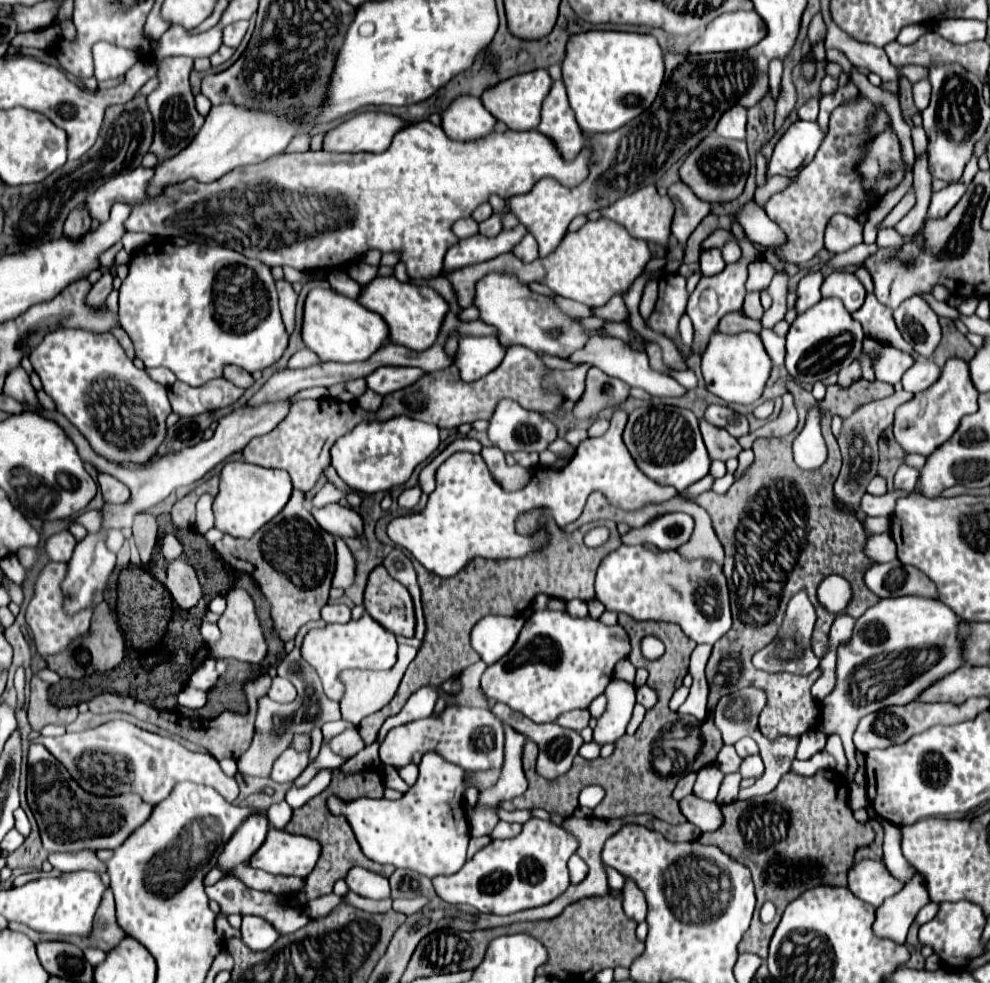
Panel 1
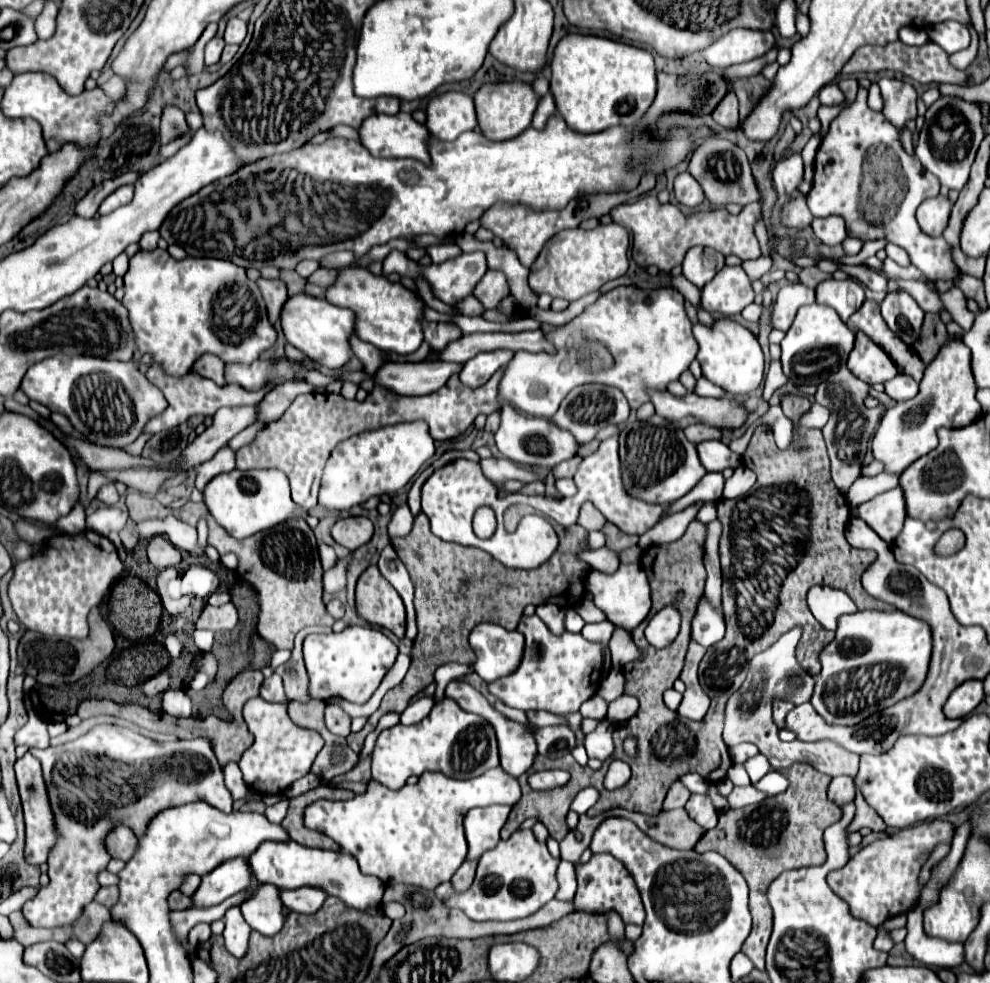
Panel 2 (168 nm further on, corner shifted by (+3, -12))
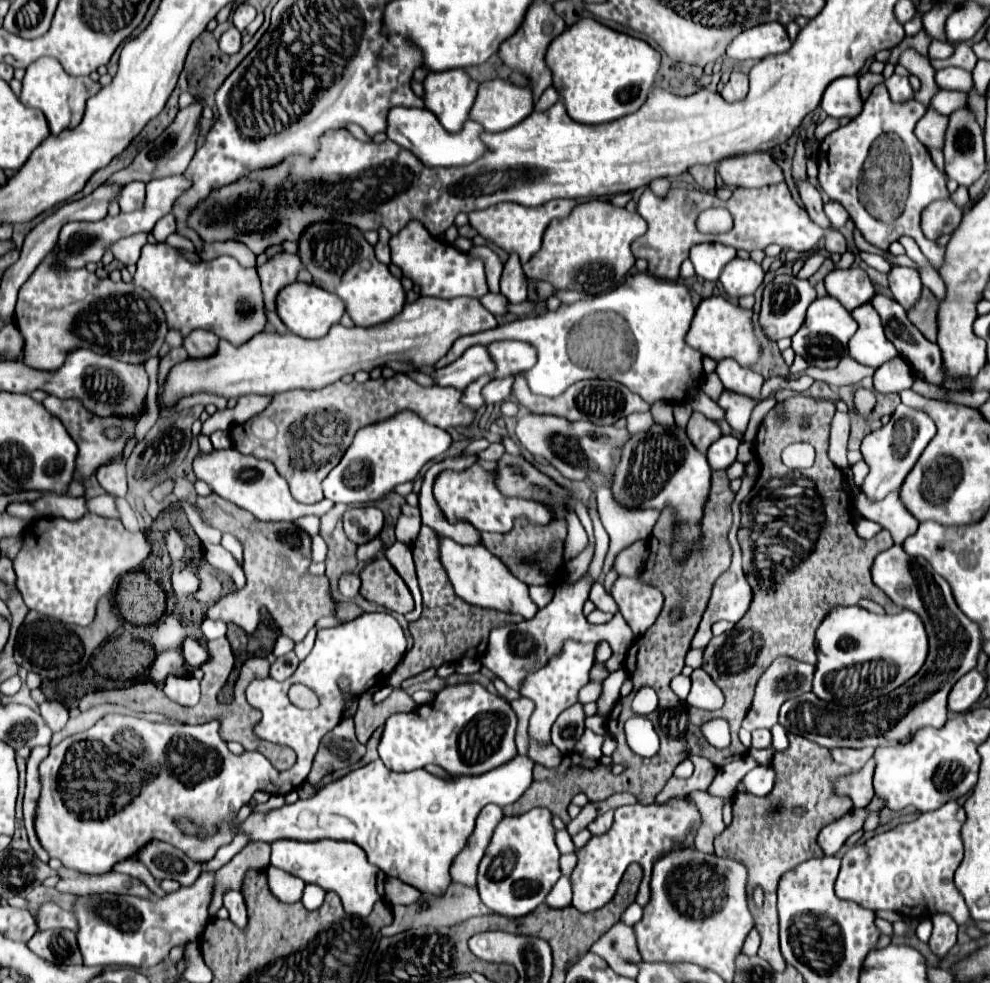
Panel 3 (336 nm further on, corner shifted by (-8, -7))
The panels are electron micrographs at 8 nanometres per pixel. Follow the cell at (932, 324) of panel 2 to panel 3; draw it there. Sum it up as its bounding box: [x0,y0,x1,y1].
[908,288,940,342]

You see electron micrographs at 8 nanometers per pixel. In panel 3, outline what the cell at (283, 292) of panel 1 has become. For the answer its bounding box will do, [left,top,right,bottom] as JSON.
[258,252,304,334]

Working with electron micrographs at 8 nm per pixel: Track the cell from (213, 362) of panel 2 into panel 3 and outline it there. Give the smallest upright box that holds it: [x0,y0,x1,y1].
[184,330,220,358]

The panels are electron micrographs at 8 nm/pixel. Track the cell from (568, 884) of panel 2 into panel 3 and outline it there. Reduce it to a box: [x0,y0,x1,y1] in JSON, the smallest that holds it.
[546,876,572,908]

